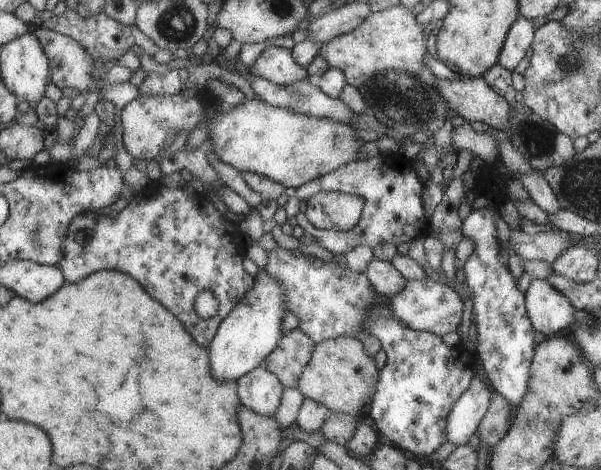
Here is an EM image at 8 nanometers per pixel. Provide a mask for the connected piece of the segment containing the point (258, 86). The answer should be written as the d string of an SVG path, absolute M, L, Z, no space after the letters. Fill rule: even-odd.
M251 76L251 89L267 105L290 109L308 116L326 117L339 120L349 126L353 113L338 97L325 95L315 82L308 79L279 85L260 77ZM352 112L352 113L351 113Z

